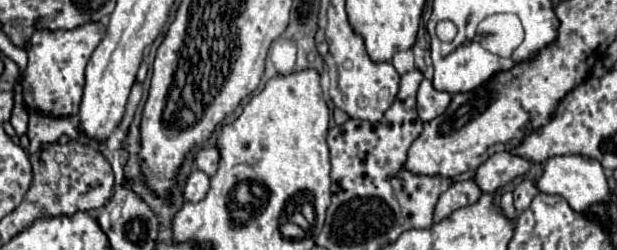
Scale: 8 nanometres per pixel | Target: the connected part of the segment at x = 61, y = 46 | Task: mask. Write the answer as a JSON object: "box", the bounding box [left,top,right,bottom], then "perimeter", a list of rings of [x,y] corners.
{"box":[22,21,106,117],"perimeter":[[[90,21],[90,25],[80,25],[78,29],[36,29],[26,41],[28,67],[22,81],[24,105],[30,111],[40,111],[50,117],[72,117],[78,113],[82,87],[84,87],[84,69],[86,63],[102,41],[106,27],[100,21]]]}

